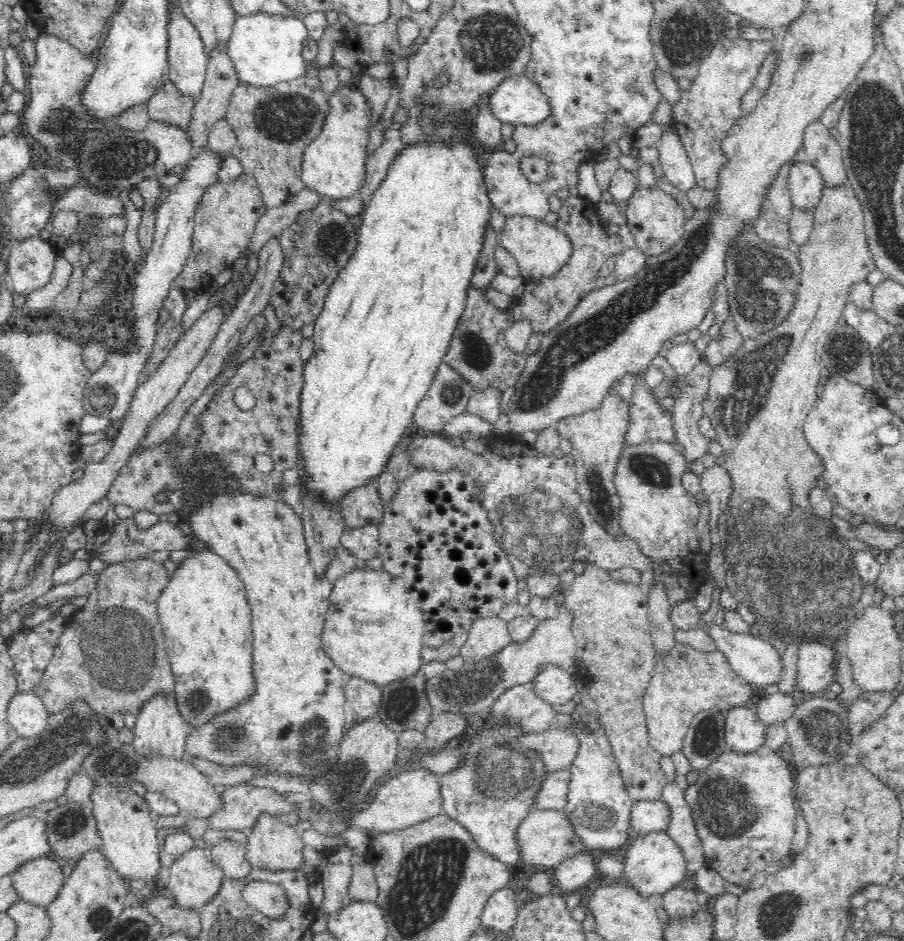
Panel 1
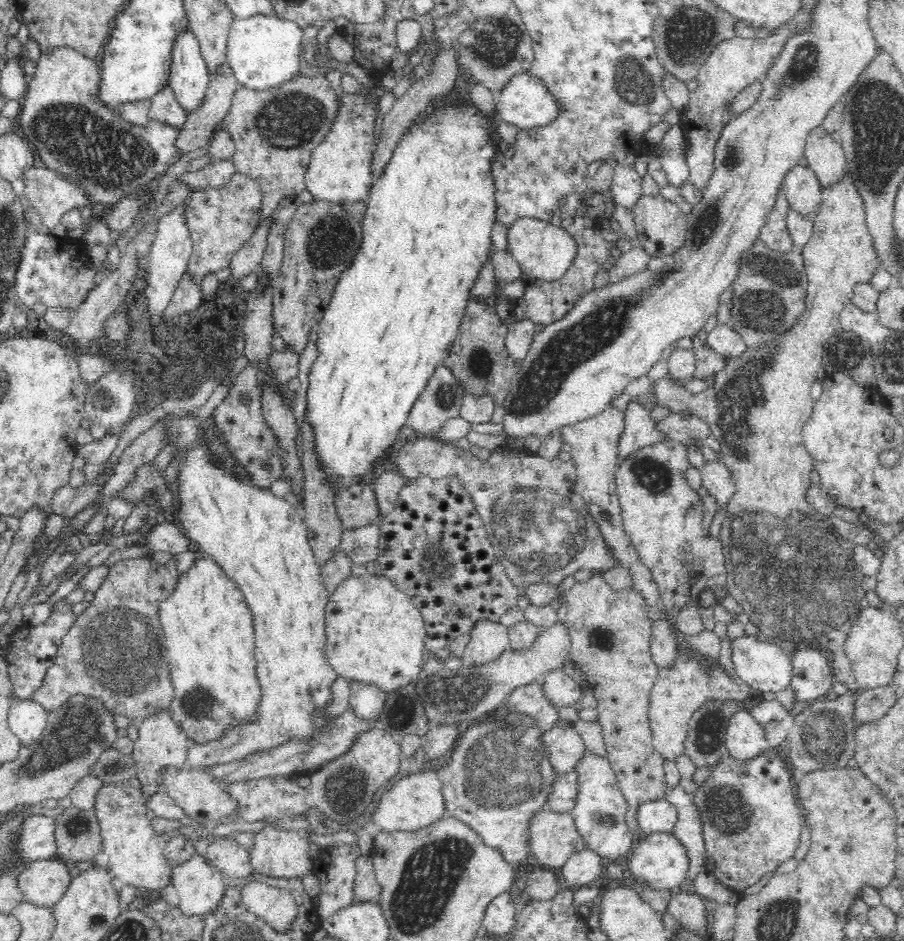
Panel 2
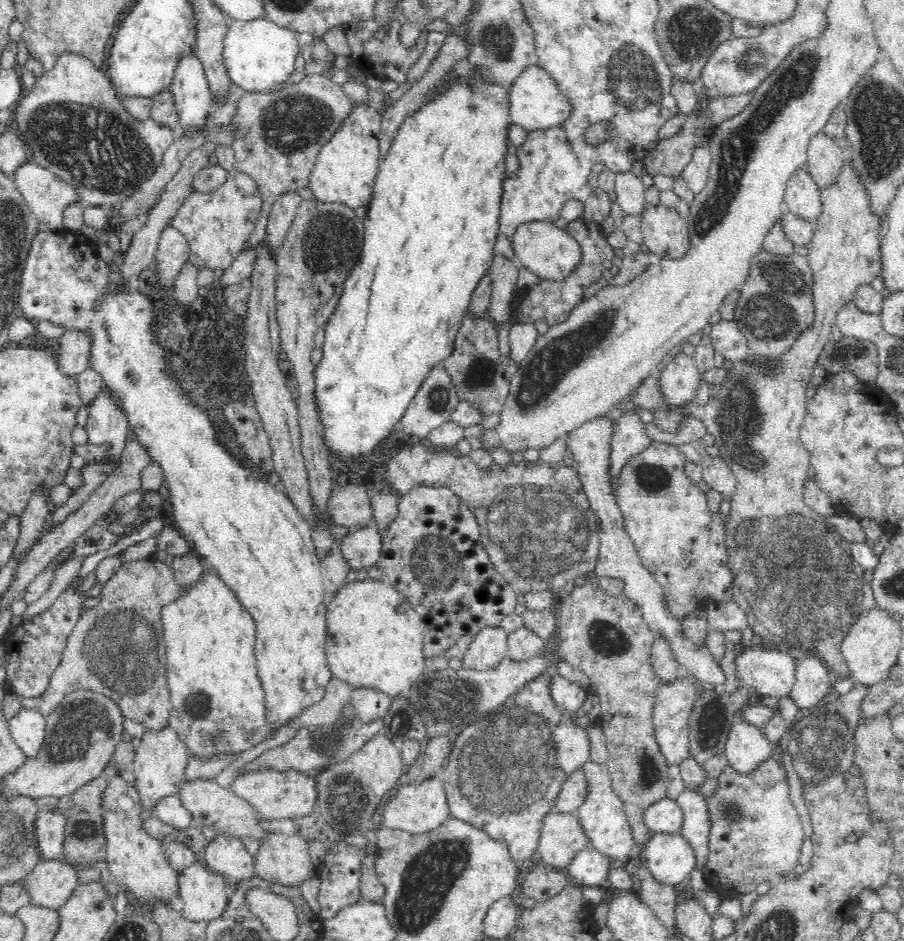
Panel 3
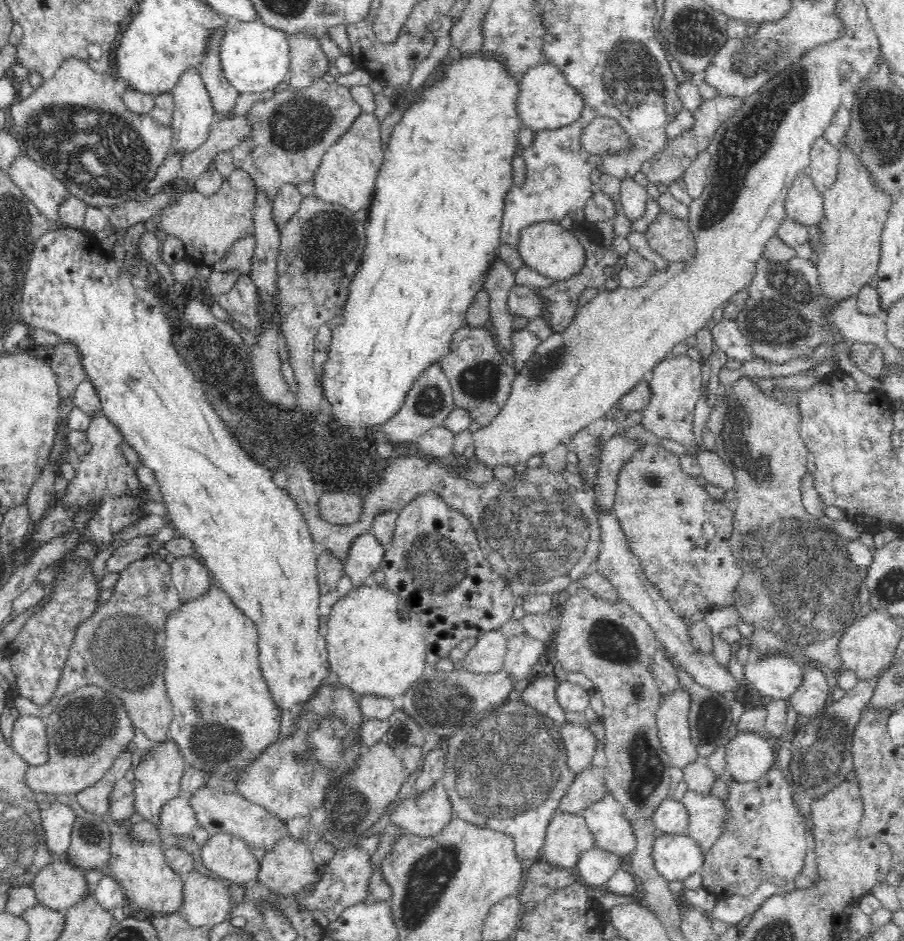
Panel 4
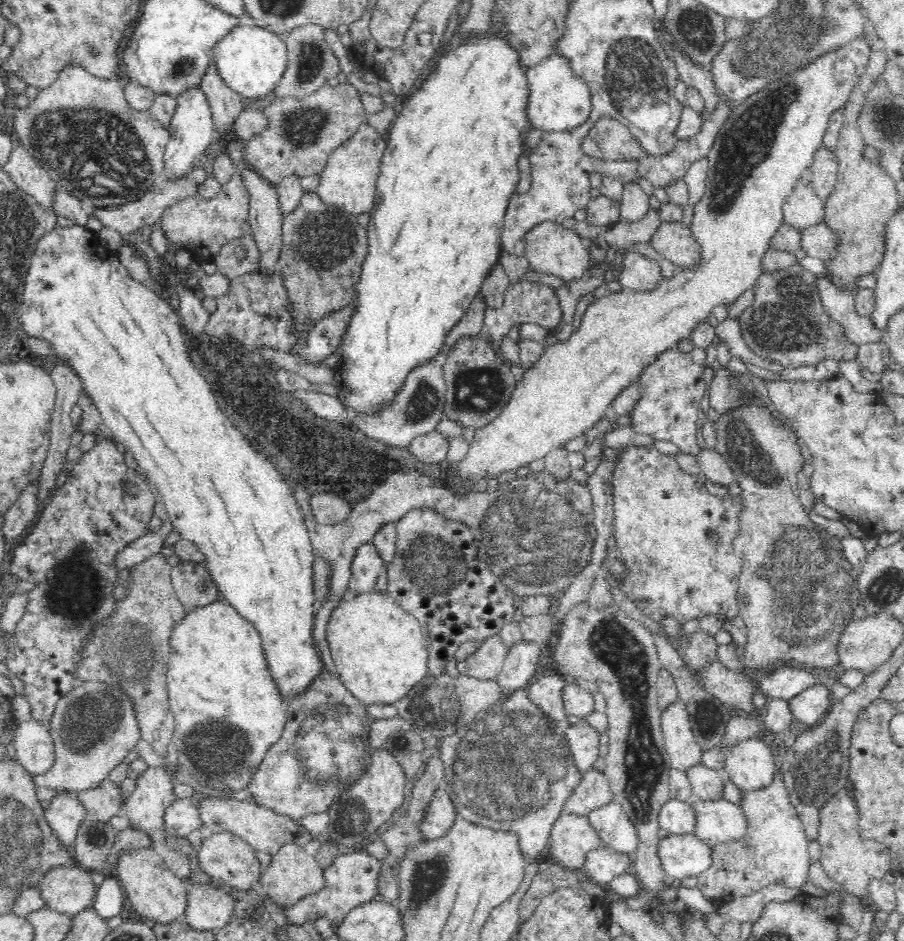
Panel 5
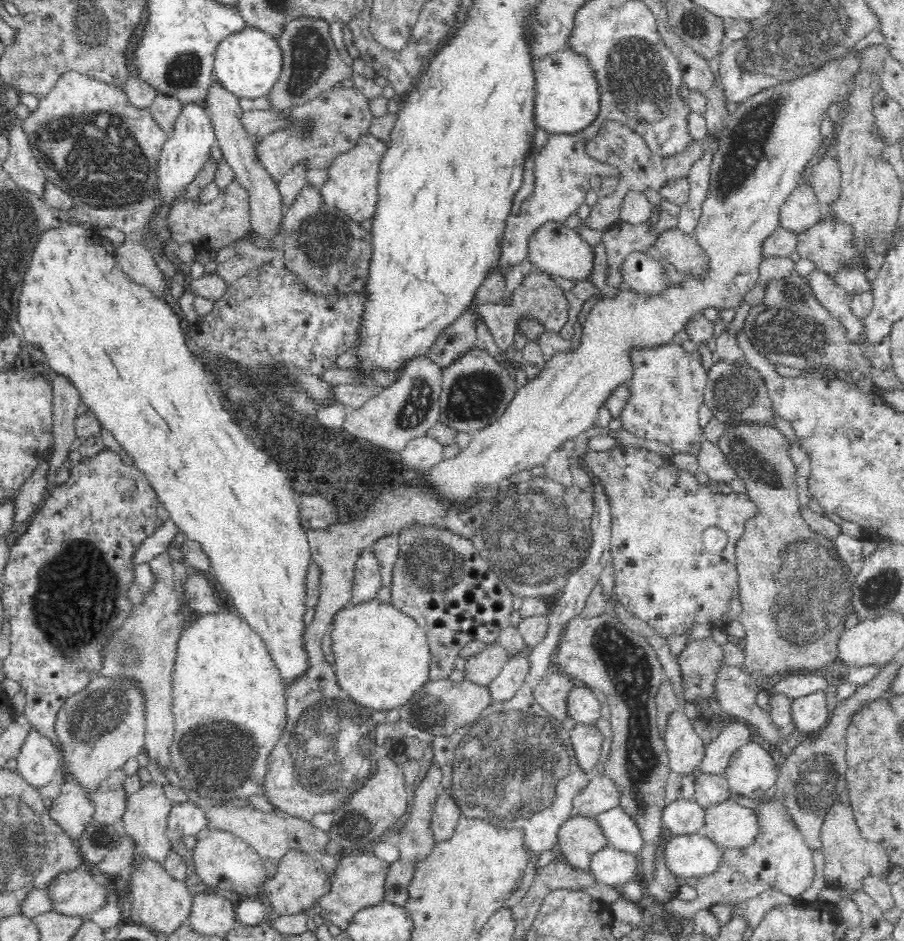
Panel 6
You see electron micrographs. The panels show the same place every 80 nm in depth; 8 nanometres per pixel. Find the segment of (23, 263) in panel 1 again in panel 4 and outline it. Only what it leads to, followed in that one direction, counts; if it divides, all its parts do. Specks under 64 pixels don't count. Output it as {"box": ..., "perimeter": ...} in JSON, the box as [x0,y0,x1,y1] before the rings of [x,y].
{"box":[20,227,330,713],"perimeter":[[[66,227],[65,229],[48,230],[40,235],[34,243],[31,250],[29,261],[27,262],[27,271],[24,273],[24,284],[21,288],[20,299],[20,318],[30,328],[48,329],[58,335],[59,340],[74,341],[83,355],[83,364],[85,372],[91,377],[96,386],[101,408],[115,424],[119,425],[125,441],[130,443],[136,453],[140,454],[142,464],[150,468],[155,474],[156,480],[160,486],[159,490],[163,495],[168,508],[167,521],[175,528],[176,534],[180,537],[187,538],[193,542],[195,552],[206,565],[211,578],[217,582],[228,595],[236,606],[247,616],[250,617],[257,628],[258,633],[258,664],[266,681],[267,689],[271,694],[272,702],[280,713],[287,713],[288,710],[301,708],[306,702],[310,702],[316,696],[320,686],[324,685],[328,674],[330,674],[329,660],[327,658],[327,645],[325,635],[320,626],[322,626],[322,610],[320,610],[320,585],[318,584],[319,570],[317,556],[320,552],[314,540],[308,523],[305,521],[303,514],[292,498],[288,495],[286,489],[279,487],[277,475],[270,471],[264,464],[256,462],[232,436],[230,429],[216,414],[212,404],[208,402],[204,385],[197,380],[196,376],[190,370],[185,360],[181,358],[178,350],[172,345],[172,336],[174,336],[174,326],[178,326],[176,318],[172,318],[164,312],[164,303],[148,289],[134,287],[130,281],[131,275],[123,270],[106,252],[100,247],[99,241],[93,233],[86,232],[83,229],[74,229]]]}

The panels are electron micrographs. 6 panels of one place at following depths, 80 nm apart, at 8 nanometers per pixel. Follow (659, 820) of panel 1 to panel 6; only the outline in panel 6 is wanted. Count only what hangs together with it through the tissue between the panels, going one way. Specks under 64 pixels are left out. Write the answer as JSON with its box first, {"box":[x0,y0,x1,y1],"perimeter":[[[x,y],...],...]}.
{"box":[661,799,703,835],"perimeter":[[[678,799],[664,807],[661,823],[667,835],[700,834],[703,825],[702,806],[694,799]]]}

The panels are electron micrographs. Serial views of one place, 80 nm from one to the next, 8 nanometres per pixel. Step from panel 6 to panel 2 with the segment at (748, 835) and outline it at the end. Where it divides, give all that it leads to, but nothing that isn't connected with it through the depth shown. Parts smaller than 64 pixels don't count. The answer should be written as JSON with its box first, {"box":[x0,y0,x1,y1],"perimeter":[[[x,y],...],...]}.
{"box":[664,787,707,880],"perimeter":[[[680,787],[667,788],[664,798],[677,810],[677,819],[672,834],[680,840],[680,845],[686,850],[690,862],[688,878],[693,880],[707,869],[705,843],[702,837],[703,825],[697,808],[693,805],[692,794]]]}

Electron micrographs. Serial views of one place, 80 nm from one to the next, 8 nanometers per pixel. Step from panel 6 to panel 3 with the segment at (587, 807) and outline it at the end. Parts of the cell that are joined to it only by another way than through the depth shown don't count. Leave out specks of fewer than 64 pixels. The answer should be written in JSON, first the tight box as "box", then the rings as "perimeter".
{"box":[552,769,585,814],"perimeter":[[[581,769],[571,772],[563,780],[559,793],[556,794],[552,810],[558,813],[575,814],[585,799],[585,778]]]}

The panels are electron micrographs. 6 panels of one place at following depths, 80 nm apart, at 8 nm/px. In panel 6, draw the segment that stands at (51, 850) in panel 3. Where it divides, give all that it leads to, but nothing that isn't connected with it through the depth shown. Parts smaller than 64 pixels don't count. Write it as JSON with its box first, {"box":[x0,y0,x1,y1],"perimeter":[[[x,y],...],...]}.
{"box":[48,778,93,842],"perimeter":[[[69,778],[67,781],[62,781],[60,786],[60,794],[53,799],[52,805],[48,808],[48,816],[64,831],[68,839],[76,842],[88,823],[92,822],[93,804],[85,797],[86,790]]]}

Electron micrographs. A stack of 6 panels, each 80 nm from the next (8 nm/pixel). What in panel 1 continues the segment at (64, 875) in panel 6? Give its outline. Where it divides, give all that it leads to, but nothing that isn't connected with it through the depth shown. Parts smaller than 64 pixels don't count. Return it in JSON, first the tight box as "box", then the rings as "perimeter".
{"box":[10,857,65,908],"perimeter":[[[49,857],[28,859],[10,876],[22,901],[44,908],[60,892],[65,880],[58,862]]]}

